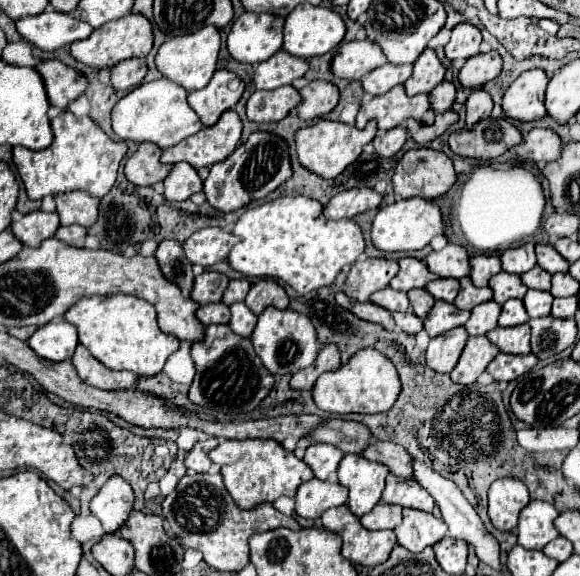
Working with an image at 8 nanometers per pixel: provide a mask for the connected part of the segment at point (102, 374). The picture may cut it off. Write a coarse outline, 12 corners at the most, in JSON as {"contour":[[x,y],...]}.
{"contour":[[78,344],[72,364],[84,384],[100,390],[130,388],[132,372],[94,360]]}

